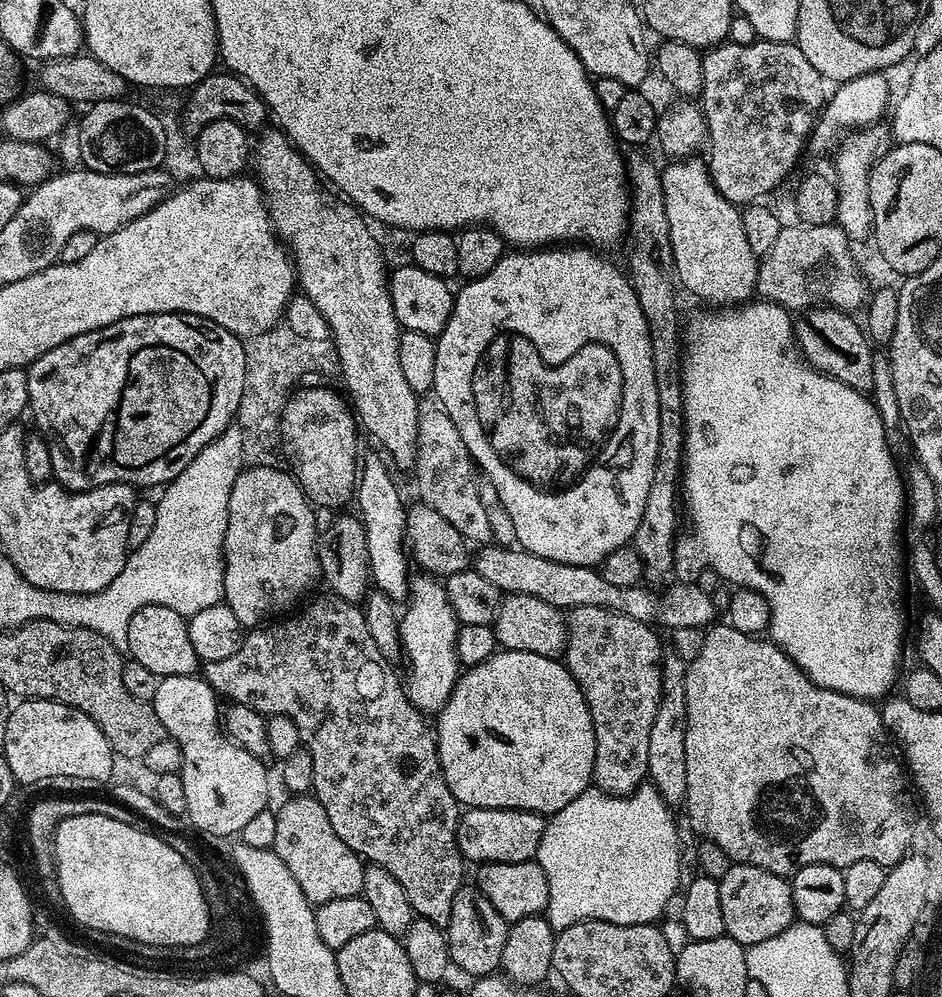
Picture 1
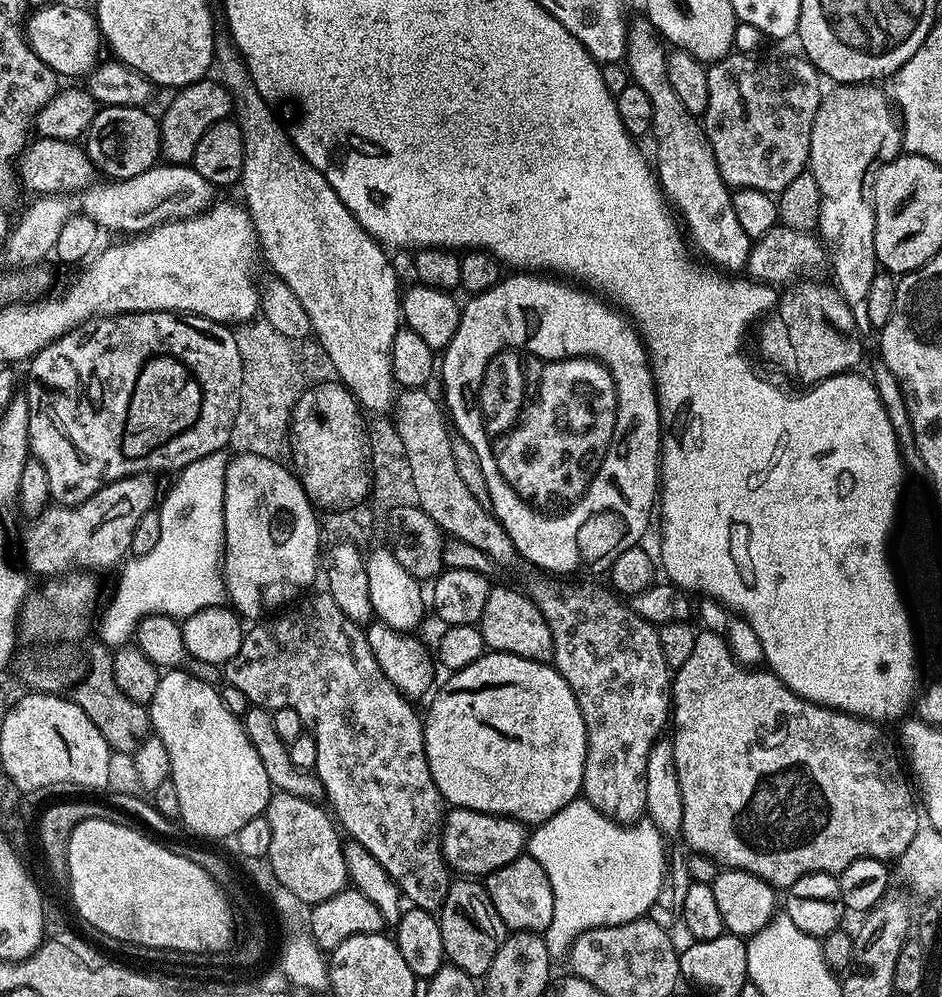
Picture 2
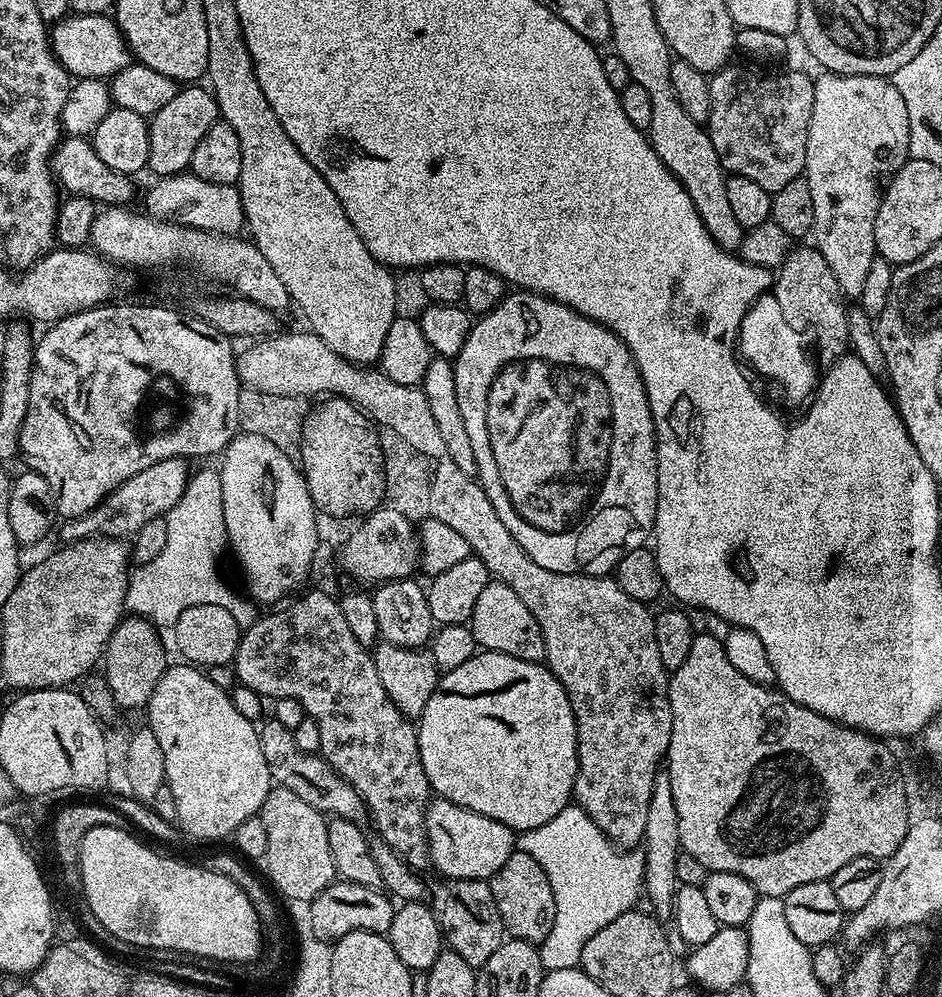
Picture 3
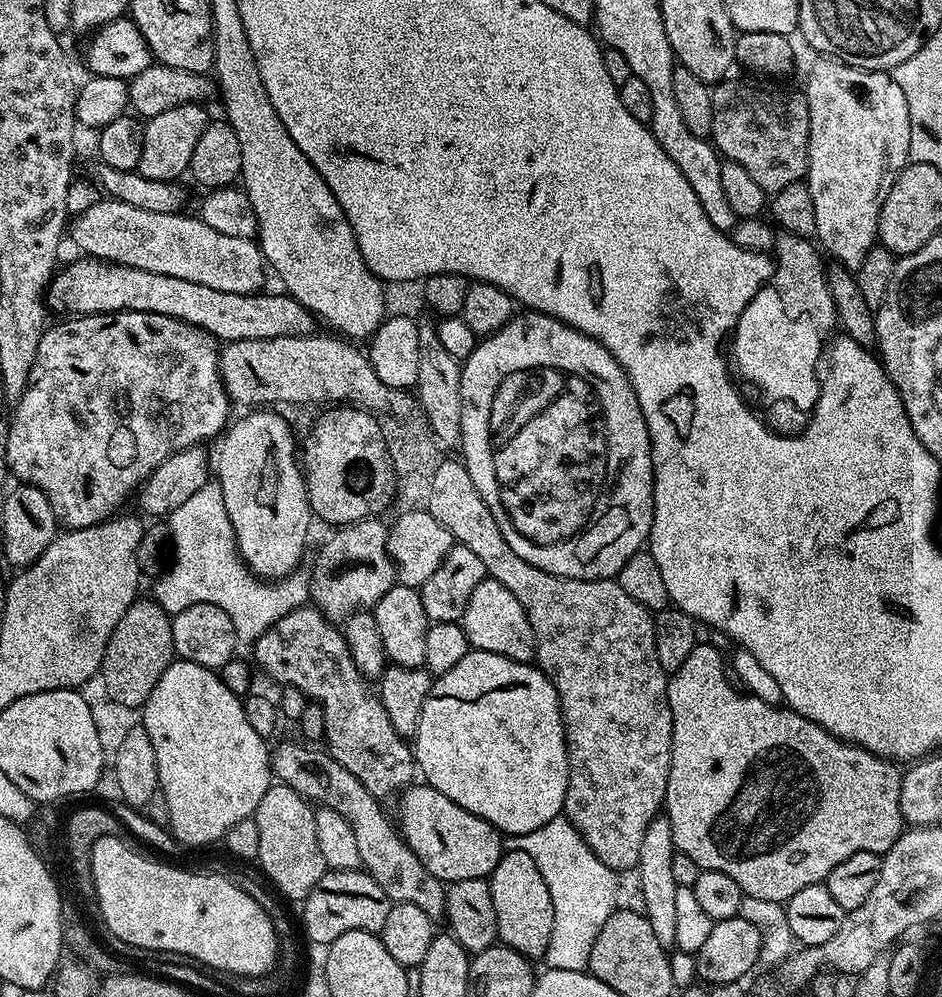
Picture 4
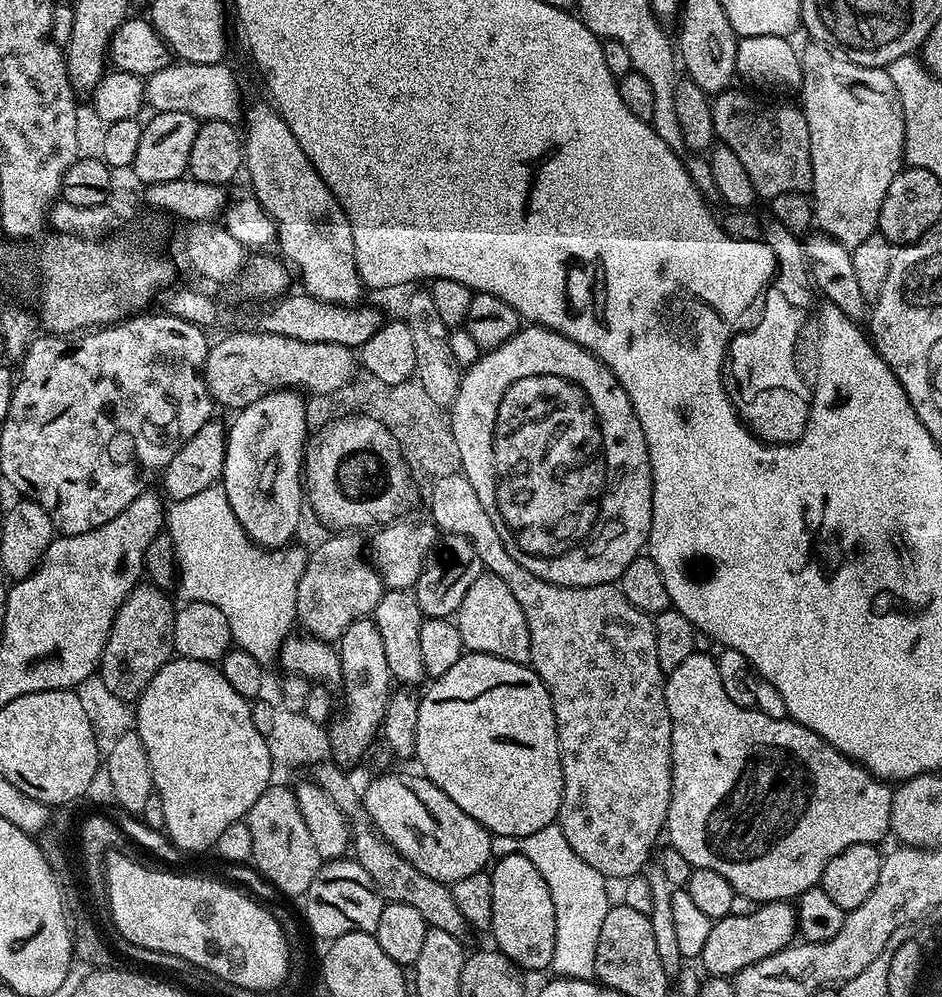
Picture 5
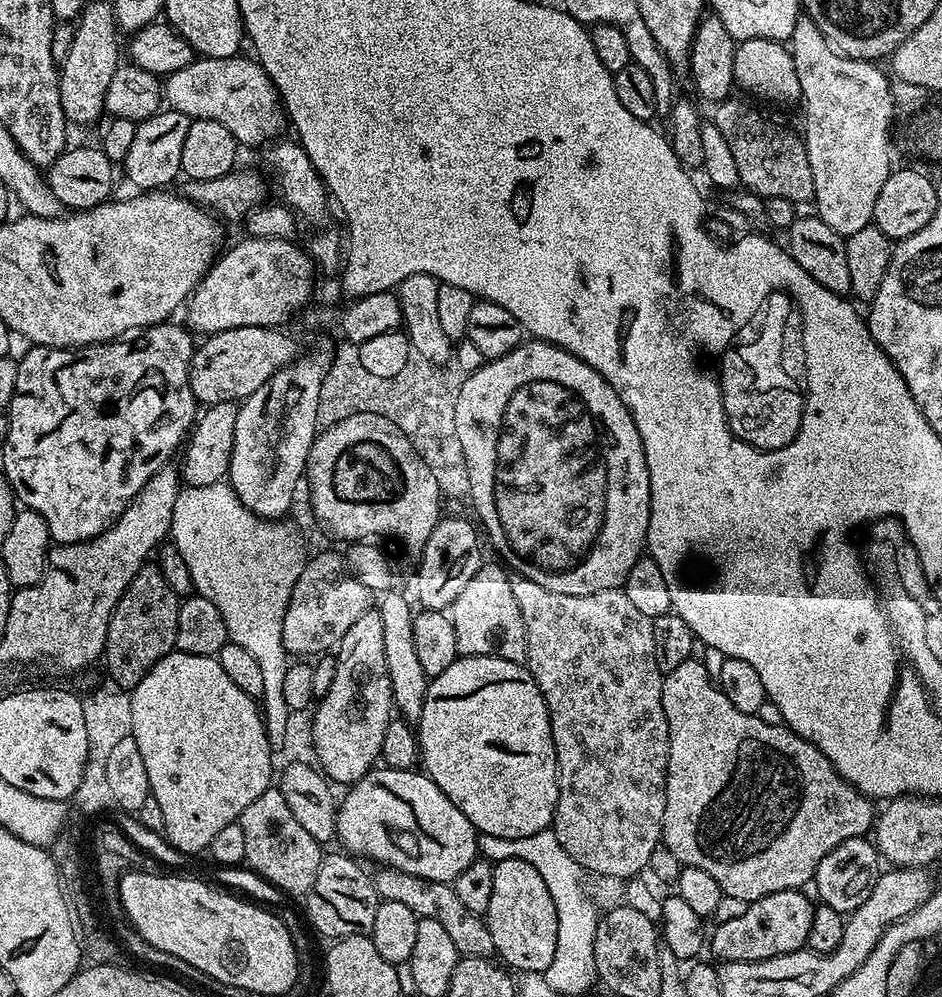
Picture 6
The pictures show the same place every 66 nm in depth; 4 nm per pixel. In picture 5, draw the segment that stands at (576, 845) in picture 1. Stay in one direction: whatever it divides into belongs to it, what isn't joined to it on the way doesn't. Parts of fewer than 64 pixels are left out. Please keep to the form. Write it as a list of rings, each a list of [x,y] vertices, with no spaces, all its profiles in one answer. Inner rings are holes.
[[[556,822],[547,824],[542,830],[534,830],[534,834],[493,836],[492,854],[496,858],[522,854],[534,862],[538,874],[546,878],[546,886],[550,886],[550,898],[554,898],[556,937],[551,971],[557,977],[569,980],[592,980],[596,975],[592,955],[598,946],[598,930],[602,930],[602,921],[610,907],[606,877],[578,858]]]

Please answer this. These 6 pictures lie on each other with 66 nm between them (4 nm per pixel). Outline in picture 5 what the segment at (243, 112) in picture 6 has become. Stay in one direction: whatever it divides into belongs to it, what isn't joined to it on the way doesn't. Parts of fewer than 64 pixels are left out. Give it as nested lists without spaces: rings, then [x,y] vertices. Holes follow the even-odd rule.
[[[173,62],[168,64],[158,74],[147,77],[144,80],[144,99],[147,107],[153,113],[158,112],[181,112],[190,114],[197,122],[206,120],[221,120],[236,124],[241,119],[242,107],[240,108],[240,96],[236,93],[236,76],[227,68],[227,63],[219,64],[185,64]]]

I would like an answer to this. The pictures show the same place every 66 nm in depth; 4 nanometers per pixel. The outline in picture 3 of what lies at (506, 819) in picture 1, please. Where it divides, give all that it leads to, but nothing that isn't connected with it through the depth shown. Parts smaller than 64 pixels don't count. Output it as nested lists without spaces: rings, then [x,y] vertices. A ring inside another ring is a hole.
[[[439,798],[433,799],[424,812],[424,833],[428,836],[431,867],[436,867],[448,880],[491,881],[516,848],[517,833],[502,822]]]

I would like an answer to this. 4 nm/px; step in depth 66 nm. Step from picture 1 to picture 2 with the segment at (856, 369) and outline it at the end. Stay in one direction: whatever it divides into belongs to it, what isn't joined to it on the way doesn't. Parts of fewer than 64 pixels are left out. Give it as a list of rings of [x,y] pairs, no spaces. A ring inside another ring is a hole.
[[[820,280],[796,282],[787,289],[780,300],[779,320],[786,326],[787,339],[793,347],[793,375],[805,380],[811,386],[819,381],[828,380],[831,376],[843,376],[845,372],[859,369],[860,359],[864,356],[864,344],[859,340],[856,319],[850,306],[841,298],[831,283],[823,284]]]

